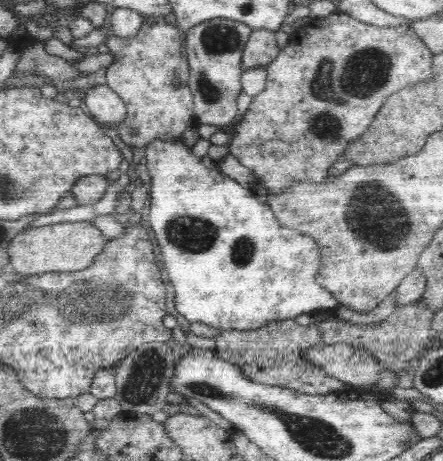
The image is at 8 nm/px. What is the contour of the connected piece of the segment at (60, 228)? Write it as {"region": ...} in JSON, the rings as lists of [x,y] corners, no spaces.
{"region":[[[66,222],[51,226],[30,227],[18,232],[7,248],[9,264],[19,275],[45,272],[76,272],[92,264],[109,241],[92,222]]]}

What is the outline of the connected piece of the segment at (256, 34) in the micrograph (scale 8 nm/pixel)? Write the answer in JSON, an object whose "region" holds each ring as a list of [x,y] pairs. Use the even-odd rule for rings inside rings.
{"region":[[[253,29],[244,48],[243,68],[267,67],[280,51],[276,45],[275,31]]]}

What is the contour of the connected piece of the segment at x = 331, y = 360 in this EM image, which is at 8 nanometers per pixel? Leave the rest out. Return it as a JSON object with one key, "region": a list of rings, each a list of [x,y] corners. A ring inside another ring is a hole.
{"region":[[[320,343],[308,346],[301,355],[306,361],[322,367],[326,375],[352,386],[370,387],[381,377],[381,363],[373,356],[351,344]]]}

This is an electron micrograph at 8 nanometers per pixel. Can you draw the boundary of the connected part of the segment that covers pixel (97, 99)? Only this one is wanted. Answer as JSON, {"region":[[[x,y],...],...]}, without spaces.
{"region":[[[96,86],[88,90],[84,104],[88,114],[98,123],[110,127],[127,120],[127,105],[114,93],[110,86]]]}

